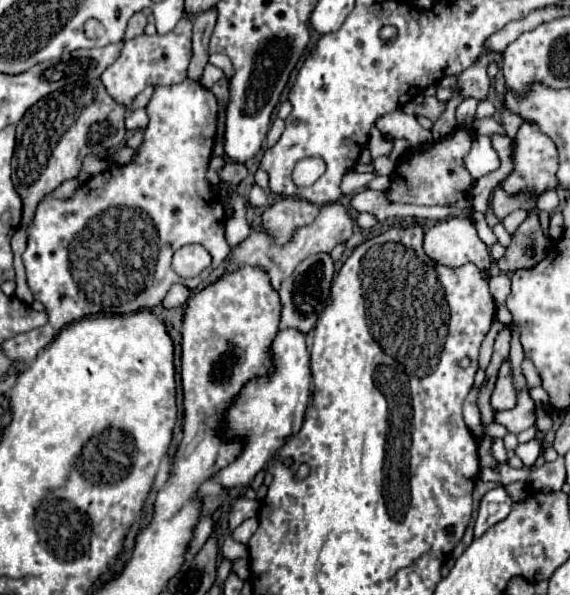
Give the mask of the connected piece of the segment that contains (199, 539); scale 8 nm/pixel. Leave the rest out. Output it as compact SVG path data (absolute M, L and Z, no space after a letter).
M204 515L204 517L200 519L200 523L196 525L194 539L190 541L190 547L188 547L188 553L190 553L190 555L196 555L196 553L200 551L200 547L204 545L204 541L210 537L210 533L212 533L212 529L208 529L208 525L210 525L210 523L212 523L210 515Z

